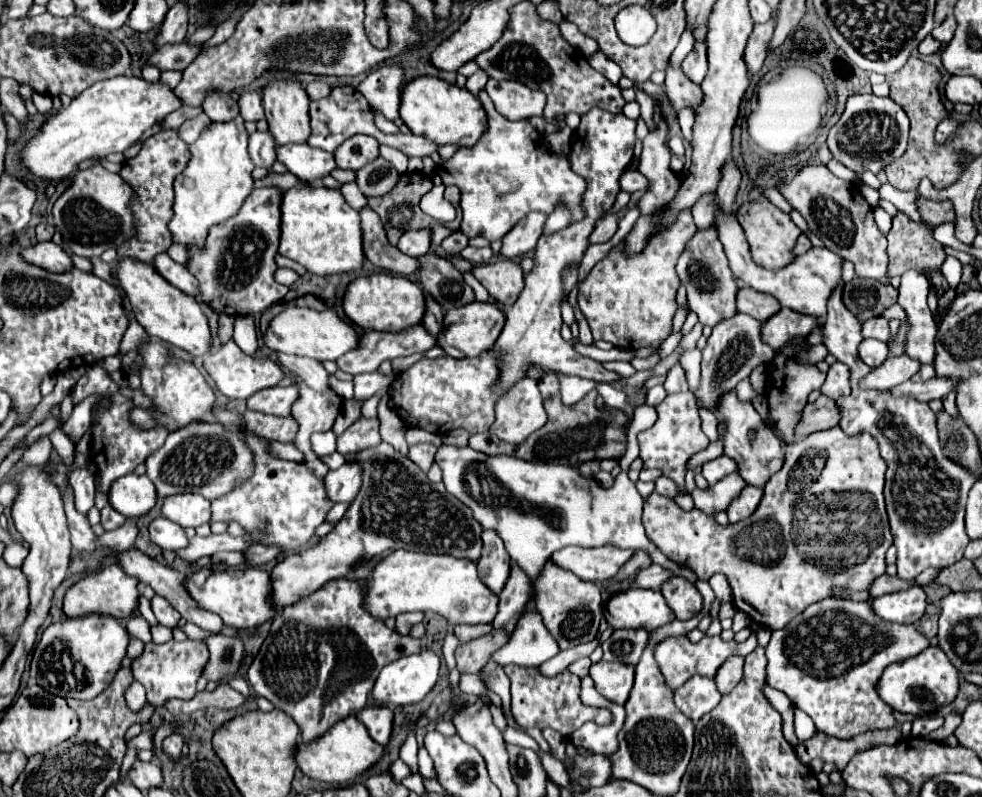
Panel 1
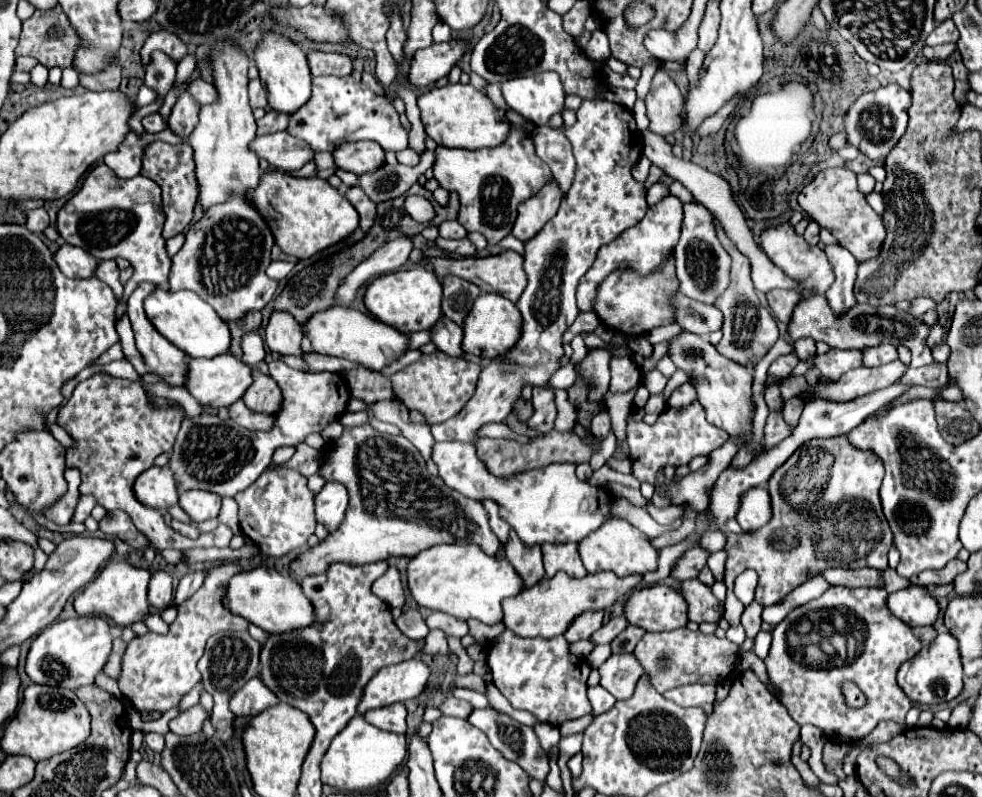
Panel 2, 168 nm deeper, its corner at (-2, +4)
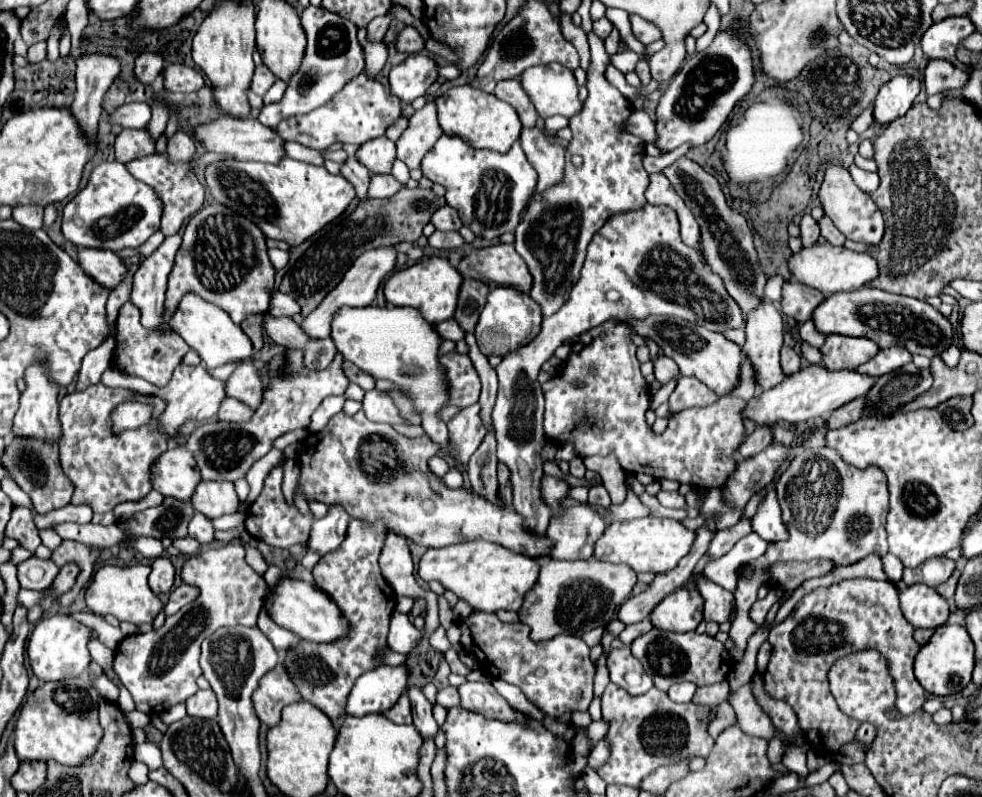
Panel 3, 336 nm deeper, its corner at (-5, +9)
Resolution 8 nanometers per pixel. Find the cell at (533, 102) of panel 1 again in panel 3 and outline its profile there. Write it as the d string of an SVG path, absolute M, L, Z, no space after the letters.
M551 62L549 66L527 68L521 86L529 94L541 118L549 118L553 114L573 118L583 110L573 72L557 62Z

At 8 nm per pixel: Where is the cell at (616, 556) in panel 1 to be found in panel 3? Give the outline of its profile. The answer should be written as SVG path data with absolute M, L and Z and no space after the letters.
M645 516L627 522L613 522L607 526L603 536L595 544L595 558L605 562L629 564L635 572L667 572L673 570L683 556L691 552L695 542L695 532L687 530L681 522L669 518Z

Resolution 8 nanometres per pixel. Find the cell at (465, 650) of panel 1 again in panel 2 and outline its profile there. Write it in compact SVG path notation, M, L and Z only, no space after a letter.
M610 571L586 575L582 579L572 579L566 573L556 573L552 579L542 579L534 587L518 593L512 599L506 599L504 605L504 625L508 631L514 631L520 637L544 637L552 639L562 635L570 621L588 609L606 609L610 607L620 595L628 593L642 581L642 575L628 575L618 577Z

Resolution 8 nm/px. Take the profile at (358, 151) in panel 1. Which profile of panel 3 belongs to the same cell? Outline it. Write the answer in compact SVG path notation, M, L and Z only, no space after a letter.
M387 136L373 138L371 142L365 142L357 150L357 158L373 174L391 174L391 168L395 162L395 142L391 142Z

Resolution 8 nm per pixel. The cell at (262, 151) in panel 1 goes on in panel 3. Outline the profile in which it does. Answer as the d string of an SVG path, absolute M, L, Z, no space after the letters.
M307 6L301 12L301 26L307 34L307 48L303 62L299 70L289 78L287 82L289 86L283 100L277 104L263 106L259 114L259 122L269 128L277 126L283 118L289 118L293 114L305 114L323 106L365 68L363 48L357 38L357 26L353 22L347 22L347 18L325 10L323 6Z

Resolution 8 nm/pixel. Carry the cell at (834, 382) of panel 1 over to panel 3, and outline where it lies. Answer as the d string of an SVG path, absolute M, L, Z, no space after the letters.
M829 334L821 346L823 364L829 370L855 370L863 362L871 360L879 346L871 338L853 338L843 334Z

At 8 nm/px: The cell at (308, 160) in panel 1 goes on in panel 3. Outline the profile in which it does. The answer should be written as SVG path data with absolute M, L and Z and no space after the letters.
M252 108L248 116L235 118L233 116L219 116L217 120L205 122L205 124L195 124L193 126L193 138L207 148L209 152L217 154L229 154L237 160L253 160L253 162L269 162L275 164L285 156L283 150L283 140L267 126L263 126L258 120L260 109Z

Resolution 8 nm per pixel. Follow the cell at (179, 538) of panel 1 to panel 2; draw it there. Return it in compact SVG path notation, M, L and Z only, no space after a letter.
M172 521L172 523L170 523L170 527L172 527L174 531L178 531L180 535L190 537L190 539L196 539L196 537L200 535L200 531L196 529L196 525L194 525L194 523L180 523L180 521Z

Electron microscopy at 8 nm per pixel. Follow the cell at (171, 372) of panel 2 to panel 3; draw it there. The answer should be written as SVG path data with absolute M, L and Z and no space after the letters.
M179 234L167 236L163 244L151 256L147 256L141 262L139 270L133 274L131 302L139 306L145 328L161 326L165 288L167 288L169 272L173 268L173 260L179 246L181 246Z

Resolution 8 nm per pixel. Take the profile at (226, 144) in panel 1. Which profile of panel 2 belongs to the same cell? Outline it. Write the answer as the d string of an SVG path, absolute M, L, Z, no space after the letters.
M218 43L218 53L212 61L214 85L218 89L218 101L200 109L200 121L188 135L188 143L194 149L194 175L198 181L198 203L204 211L208 207L226 203L232 195L244 195L260 183L258 155L250 149L256 137L256 121L248 105L248 57L232 47L232 43Z

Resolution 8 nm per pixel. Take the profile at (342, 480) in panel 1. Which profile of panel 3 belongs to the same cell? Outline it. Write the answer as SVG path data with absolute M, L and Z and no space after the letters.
M331 506L325 518L313 522L309 536L309 550L317 552L319 556L335 550L347 534L347 524L349 524L349 516L345 514L345 510L339 506Z

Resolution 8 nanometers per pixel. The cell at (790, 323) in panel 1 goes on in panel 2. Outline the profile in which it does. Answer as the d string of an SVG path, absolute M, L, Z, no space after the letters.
M816 295L810 299L802 299L796 305L796 311L792 313L792 319L788 321L786 331L794 341L800 337L810 337L814 341L824 341L830 347L838 347L838 349L864 349L864 347L874 347L878 343L892 343L892 345L900 343L912 351L910 367L924 367L924 365L934 363L930 347L926 345L928 327L920 319L912 317L906 311L898 311L892 305L872 307L868 303L860 303L860 305L854 305L842 317L836 317L832 313L826 297Z

